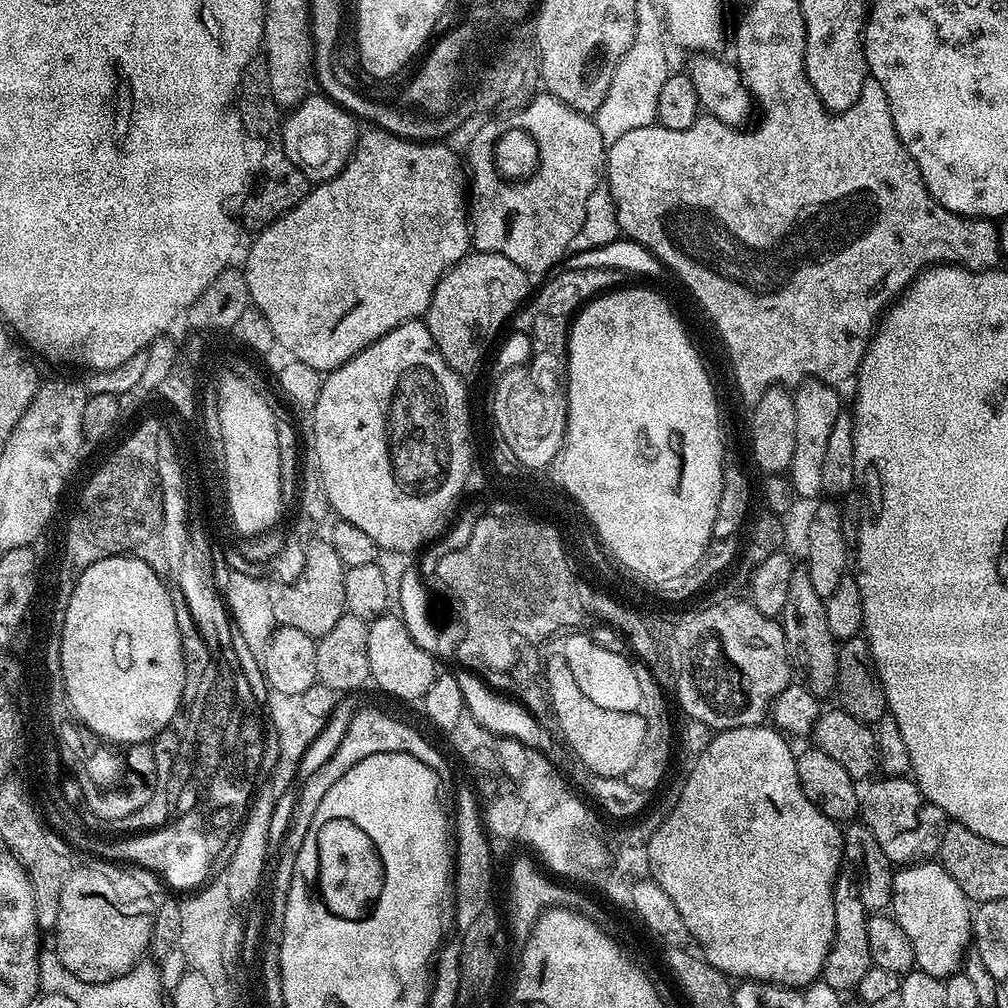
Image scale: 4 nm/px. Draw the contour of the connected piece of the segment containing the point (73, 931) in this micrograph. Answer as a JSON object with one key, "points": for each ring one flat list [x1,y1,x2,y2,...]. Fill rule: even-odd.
{"points":[[112,862,88,863,92,864,85,868,73,867,62,886,62,898,58,902,58,918,54,929,54,951,59,954,62,966,66,966,70,974,74,974,82,982,101,984,129,972,149,951,158,904,157,901,152,901,152,896,144,889,143,882,135,880,130,873,123,872,120,869,123,867]]}

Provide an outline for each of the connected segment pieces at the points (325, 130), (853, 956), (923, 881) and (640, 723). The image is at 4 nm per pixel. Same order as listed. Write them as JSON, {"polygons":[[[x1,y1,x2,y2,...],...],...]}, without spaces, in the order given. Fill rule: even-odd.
{"polygons":[[[319,95,305,96,302,103,291,109,292,116,285,115,282,120,283,152,290,162,299,166,302,174,306,174,309,182,329,180,338,175,356,149,358,139,357,117,327,95]],[[841,867,834,886,834,938,822,973,822,983,841,994,855,990,858,982,862,982,862,977,866,975,866,970,873,966,870,942,866,935,870,911,863,905,860,886,857,873,851,867]],[[917,862,895,873,890,912,898,926,906,930,906,938,914,946,916,968,921,972,947,978,961,971,965,952,972,944,973,911,968,896,962,894,962,886,939,862]],[[555,654,546,660,542,672,546,681,547,698,551,710,558,718,563,743,583,767,594,774,603,776,624,776,637,761,646,735,646,722,638,712,623,713,619,710,606,710,582,694,574,676,570,672,567,660,561,654]]]}

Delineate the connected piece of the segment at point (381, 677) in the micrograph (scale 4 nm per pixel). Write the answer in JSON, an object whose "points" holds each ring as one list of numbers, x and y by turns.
{"points":[[383,615,368,625,370,634,370,670,372,680,384,692,397,696,400,700,419,701,430,690,438,667,432,659,433,653,427,652,414,642,410,630,400,616]]}

